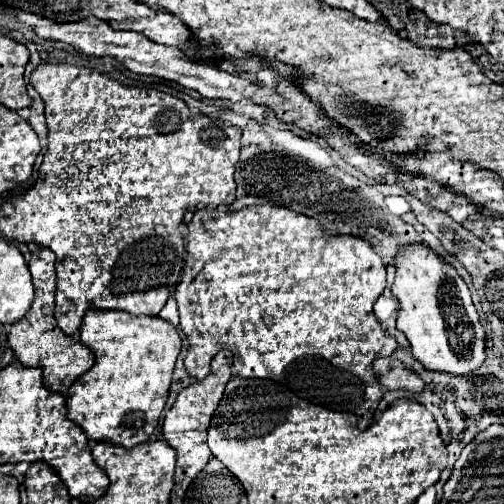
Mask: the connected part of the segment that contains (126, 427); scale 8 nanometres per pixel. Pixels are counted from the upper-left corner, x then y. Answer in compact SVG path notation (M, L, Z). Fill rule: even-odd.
M91 309L79 337L95 353L95 365L67 389L67 417L93 441L135 447L151 437L169 397L171 375L181 351L181 337L159 315L129 315Z

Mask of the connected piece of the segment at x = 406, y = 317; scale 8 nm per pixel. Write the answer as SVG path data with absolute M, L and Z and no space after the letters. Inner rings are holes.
M411 245L407 247L401 255L397 255L397 277L395 277L395 285L393 285L393 295L399 299L399 315L397 315L397 329L401 333L405 333L405 337L409 339L411 343L411 351L413 351L413 357L425 367L425 369L431 369L431 371L441 371L441 373L449 373L449 375L471 375L475 369L479 369L485 361L485 329L481 327L481 321L479 321L479 315L477 315L477 309L471 301L471 293L465 285L465 281L459 277L459 273L449 265L445 263L435 251L431 251L429 247L425 245Z

